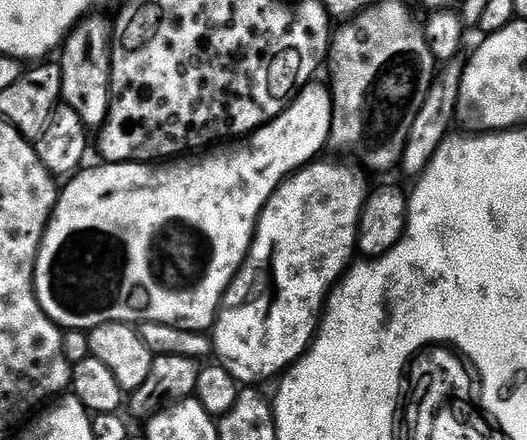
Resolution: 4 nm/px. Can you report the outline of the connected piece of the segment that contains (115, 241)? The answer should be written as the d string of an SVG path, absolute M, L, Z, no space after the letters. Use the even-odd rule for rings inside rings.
M311 82L297 92L290 100L285 110L258 127L245 137L244 142L230 142L225 146L215 147L207 156L199 160L186 160L190 158L174 158L169 162L131 162L129 164L99 163L99 168L83 167L77 174L71 175L61 189L58 205L46 227L44 241L44 268L46 264L46 296L44 292L44 311L55 324L66 330L89 330L107 324L120 322L121 324L147 324L148 322L164 322L168 326L176 326L193 332L206 332L213 329L214 318L218 309L222 307L222 297L226 295L234 275L238 273L246 256L250 253L250 244L254 240L254 230L258 226L258 215L263 206L272 198L272 194L281 186L288 176L293 176L299 168L317 161L318 156L330 142L330 127L333 118L333 98L331 89L324 83Z

